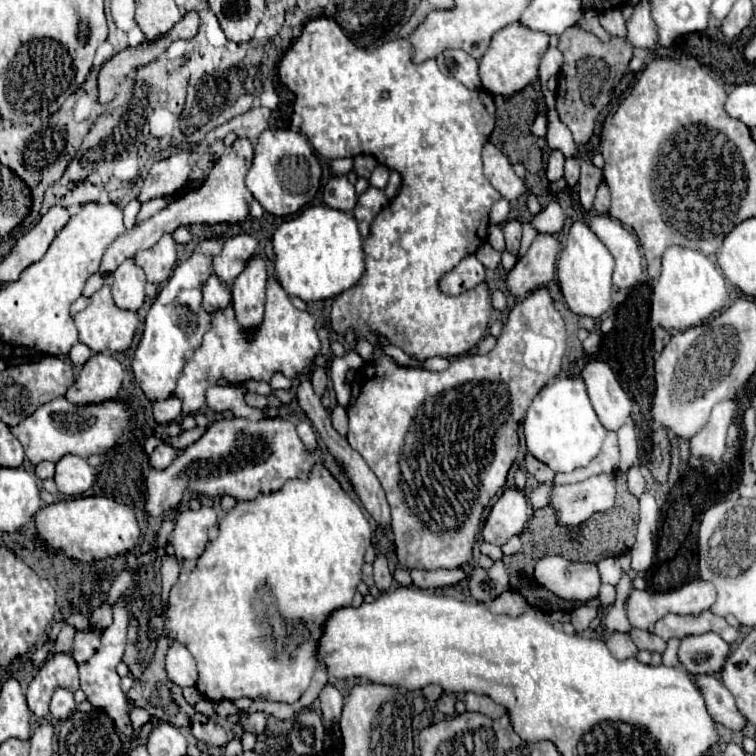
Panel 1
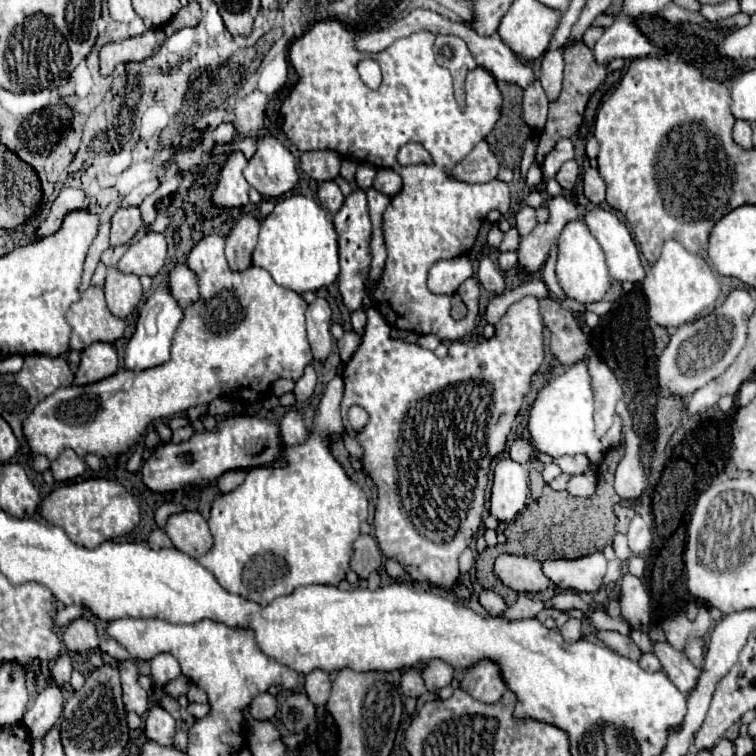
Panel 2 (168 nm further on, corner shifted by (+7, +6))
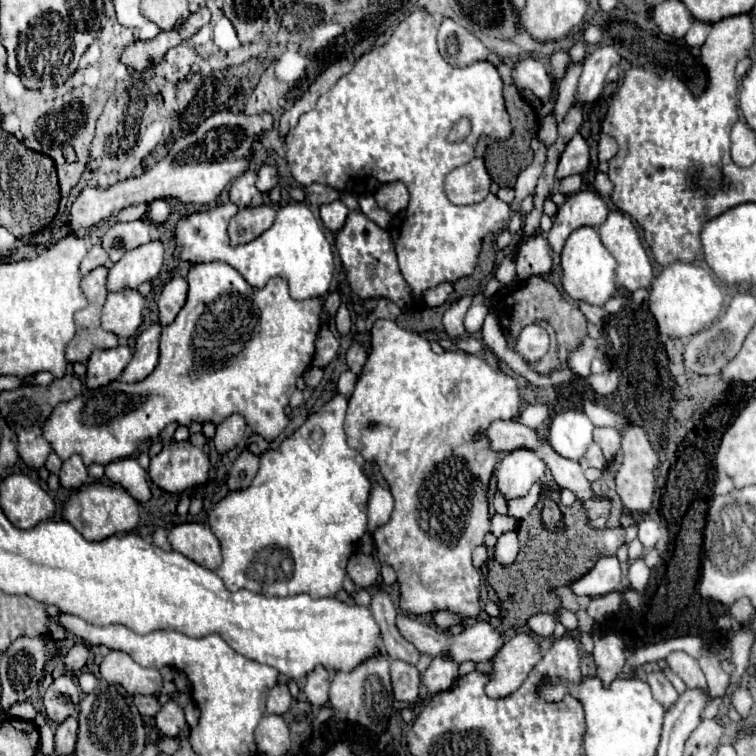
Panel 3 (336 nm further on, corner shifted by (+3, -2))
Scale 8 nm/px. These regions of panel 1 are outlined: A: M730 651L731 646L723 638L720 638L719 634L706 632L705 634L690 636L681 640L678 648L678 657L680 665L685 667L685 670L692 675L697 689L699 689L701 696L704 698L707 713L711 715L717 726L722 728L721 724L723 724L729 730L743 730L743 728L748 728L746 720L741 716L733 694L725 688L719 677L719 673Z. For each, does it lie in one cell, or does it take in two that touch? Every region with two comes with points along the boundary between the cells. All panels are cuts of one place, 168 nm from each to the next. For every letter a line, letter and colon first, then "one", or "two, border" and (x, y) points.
A: two, border (691, 674), (705, 673), (718, 674)

